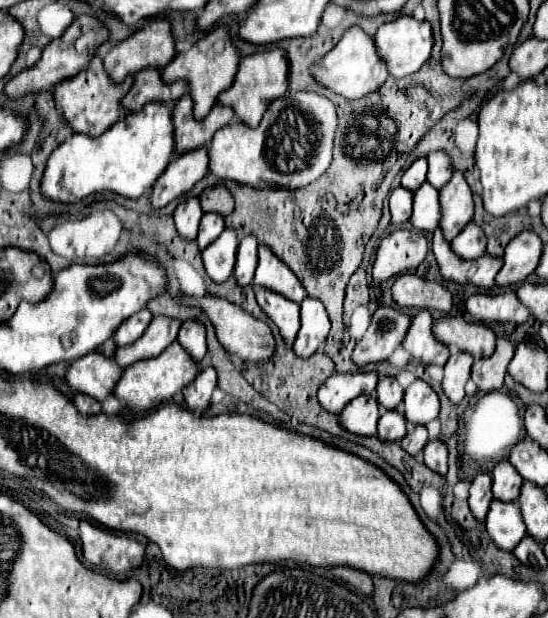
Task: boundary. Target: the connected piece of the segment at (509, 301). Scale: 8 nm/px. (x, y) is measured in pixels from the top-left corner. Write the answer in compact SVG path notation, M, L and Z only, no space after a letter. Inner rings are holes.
M513 291L501 295L471 295L465 301L465 311L479 323L525 323L529 319L527 309L519 305Z

